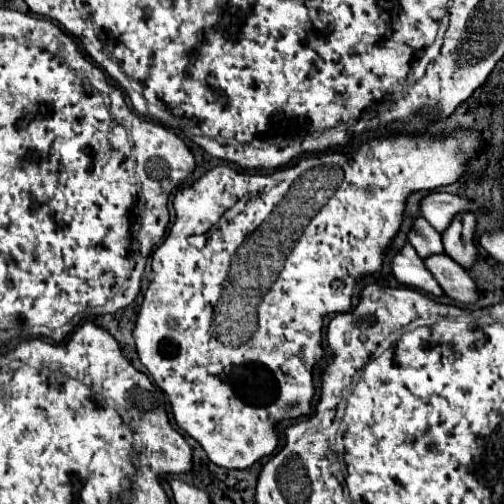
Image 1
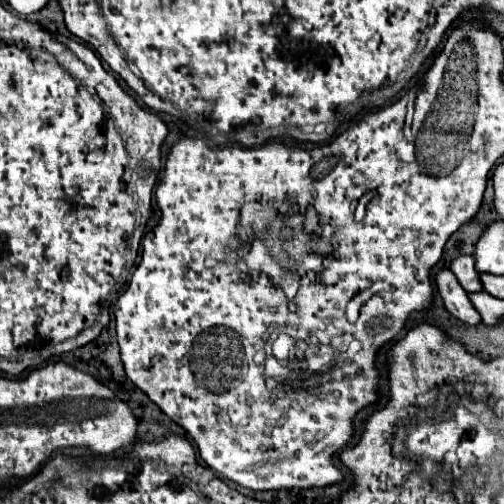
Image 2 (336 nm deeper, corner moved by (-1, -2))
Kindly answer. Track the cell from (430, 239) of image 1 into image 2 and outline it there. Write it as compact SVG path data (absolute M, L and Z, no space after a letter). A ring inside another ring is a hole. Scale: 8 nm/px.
M459 256L451 264L451 272L457 276L459 284L467 292L481 292L483 284L479 280L479 272L475 268L475 258L473 256Z

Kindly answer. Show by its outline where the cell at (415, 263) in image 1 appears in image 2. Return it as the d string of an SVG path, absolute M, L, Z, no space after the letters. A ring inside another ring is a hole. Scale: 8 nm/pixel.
M441 270L437 274L437 288L439 288L439 296L445 302L445 308L459 318L465 324L477 326L481 324L481 316L479 312L473 308L469 294L463 290L463 286L459 284L459 280L455 278L455 274L451 270Z

